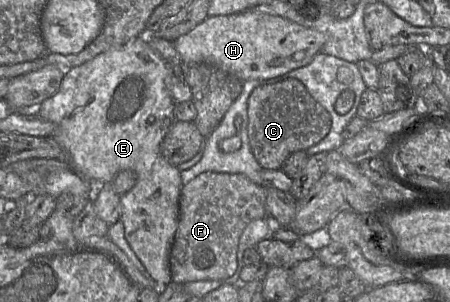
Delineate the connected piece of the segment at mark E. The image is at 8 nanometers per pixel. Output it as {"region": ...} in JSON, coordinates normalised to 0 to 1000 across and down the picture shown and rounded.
{"region":[[[324,109],[316,119],[296,126],[278,149],[236,169],[220,179],[204,199],[164,222],[156,232],[144,235],[142,262],[133,281],[129,301],[113,321],[100,328],[84,354],[73,361],[78,374],[91,391],[111,401],[122,417],[122,434],[118,454],[133,477],[144,507],[144,530],[158,546],[158,553],[178,573],[182,583],[196,596],[209,603],[211,626],[222,609],[240,606],[251,596],[260,573],[271,563],[293,563],[304,579],[304,599],[298,619],[284,636],[276,639],[267,652],[269,682],[269,715],[267,728],[276,745],[276,778],[304,844],[316,874],[320,877],[324,897],[333,917],[349,930],[351,937],[371,944],[382,930],[380,897],[378,897],[378,828],[387,798],[389,768],[396,752],[398,725],[398,656],[402,639],[402,623],[407,616],[400,563],[393,553],[380,546],[358,510],[356,483],[358,474],[373,437],[376,424],[384,411],[389,394],[389,348],[391,338],[384,331],[378,311],[378,245],[380,232],[369,205],[333,156],[329,146],[329,123]]]}

